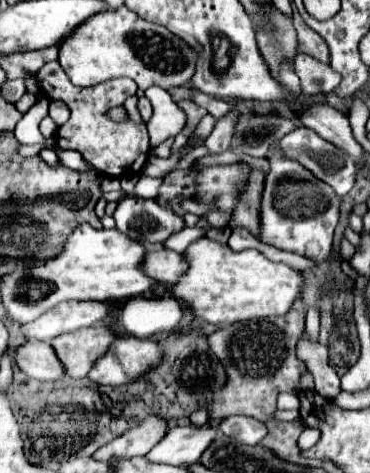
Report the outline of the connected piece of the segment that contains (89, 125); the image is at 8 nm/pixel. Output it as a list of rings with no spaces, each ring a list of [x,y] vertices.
[[[46,63],[36,75],[38,87],[40,91],[48,97],[48,99],[60,99],[68,105],[68,109],[72,111],[70,119],[58,129],[56,133],[56,143],[62,149],[76,149],[80,151],[88,163],[92,163],[100,173],[110,175],[110,177],[130,177],[130,175],[138,175],[138,171],[144,169],[146,159],[148,159],[148,149],[150,149],[150,139],[148,139],[148,131],[146,131],[146,139],[144,139],[144,123],[134,123],[134,121],[112,121],[108,119],[108,109],[122,105],[126,101],[126,97],[136,95],[136,83],[132,79],[110,79],[104,81],[100,85],[94,87],[76,87],[72,85],[72,81],[68,79],[68,75],[62,71],[60,63]]]

